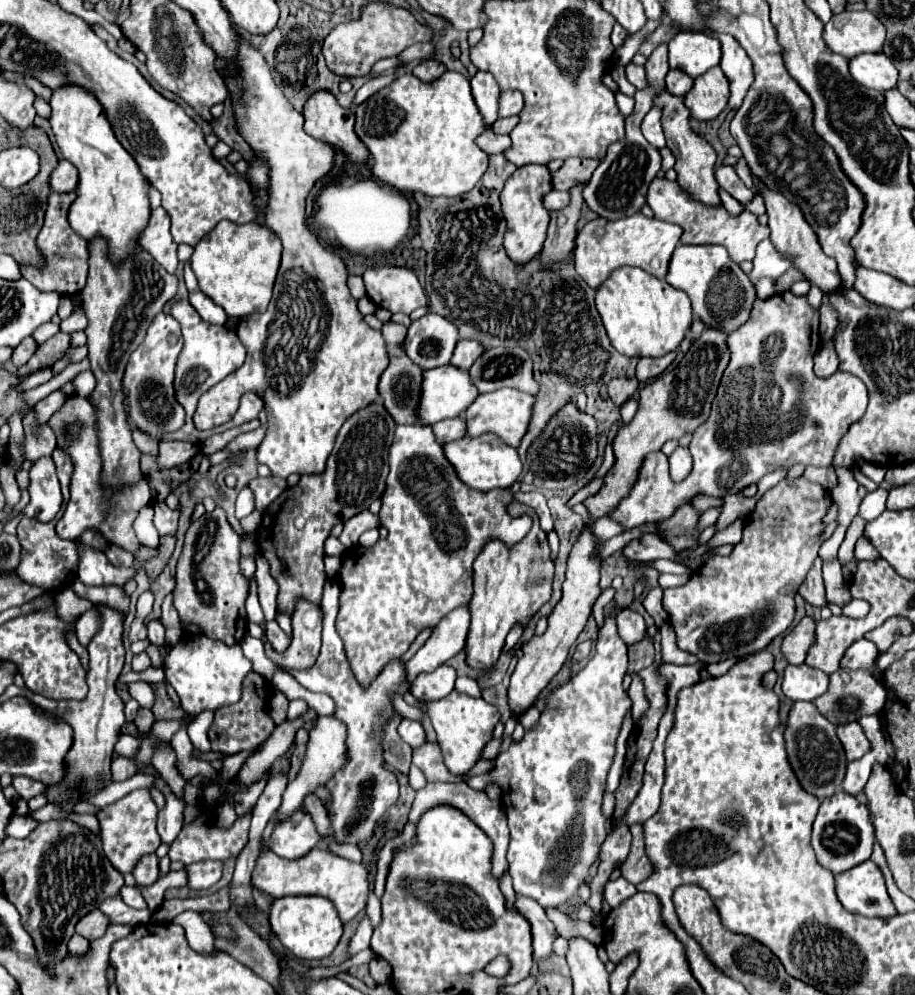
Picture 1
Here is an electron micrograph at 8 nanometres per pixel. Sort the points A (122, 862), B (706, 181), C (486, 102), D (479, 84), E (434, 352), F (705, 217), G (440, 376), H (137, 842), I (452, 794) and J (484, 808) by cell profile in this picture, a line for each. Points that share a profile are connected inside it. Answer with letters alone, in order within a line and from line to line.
A H
B
C D
E
F
G
I J

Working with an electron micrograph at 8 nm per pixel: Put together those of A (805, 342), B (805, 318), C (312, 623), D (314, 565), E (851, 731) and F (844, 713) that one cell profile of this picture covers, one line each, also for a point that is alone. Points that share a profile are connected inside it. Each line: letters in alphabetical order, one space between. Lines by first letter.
A B
C
D
E
F

